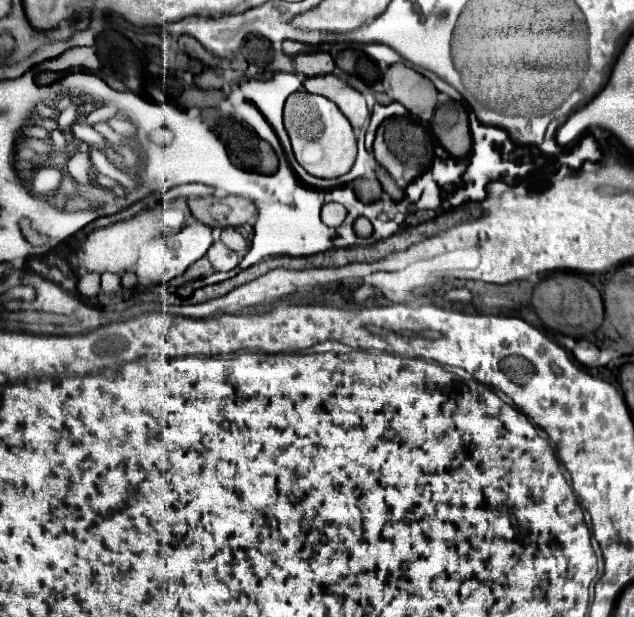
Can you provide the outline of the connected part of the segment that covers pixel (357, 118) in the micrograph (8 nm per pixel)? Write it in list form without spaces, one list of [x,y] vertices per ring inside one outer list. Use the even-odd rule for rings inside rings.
[[[333,74],[309,76],[309,78],[305,78],[303,86],[307,92],[325,96],[331,102],[335,102],[339,106],[339,110],[347,116],[347,120],[351,122],[353,128],[361,128],[367,122],[369,110],[367,110],[363,94],[357,92],[355,88],[351,88],[341,78],[337,78]]]

